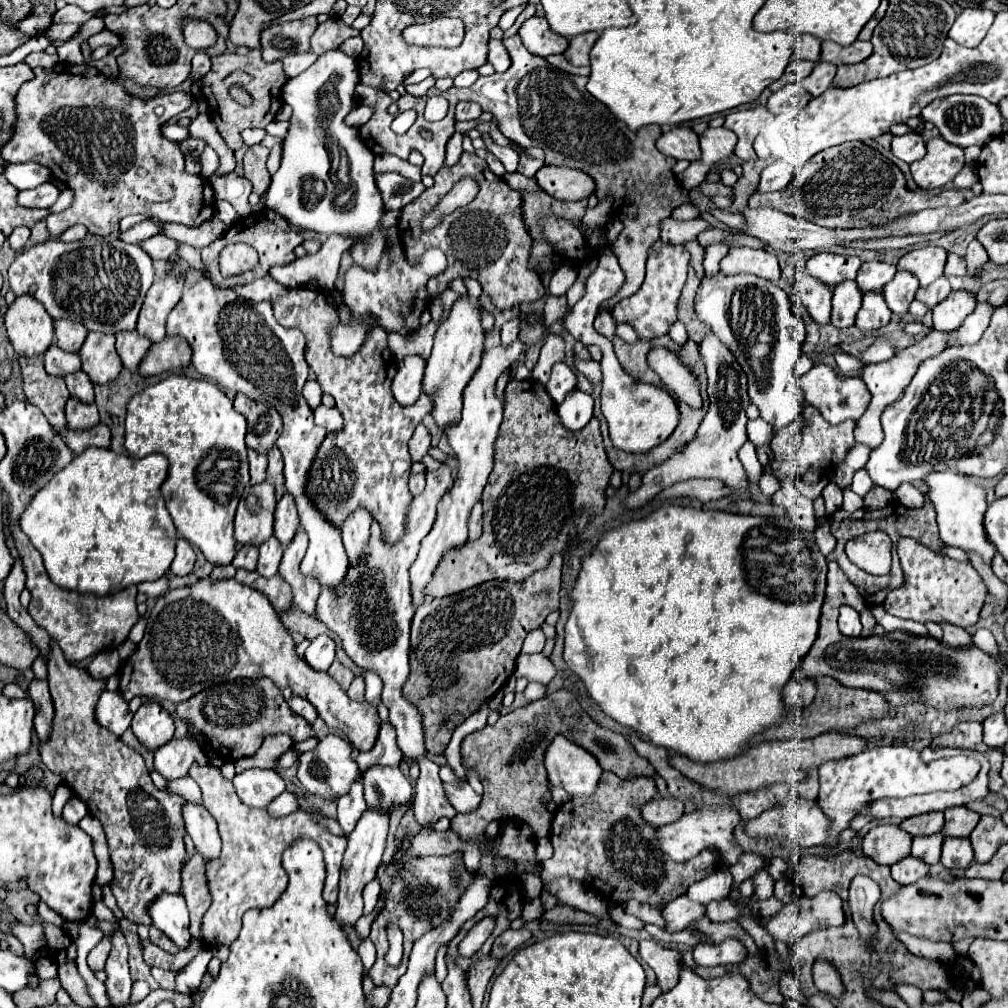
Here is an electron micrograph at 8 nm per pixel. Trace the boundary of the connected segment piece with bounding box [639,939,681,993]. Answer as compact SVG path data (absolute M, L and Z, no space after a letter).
M645 939L639 943L639 953L647 961L647 965L655 971L657 975L657 985L661 987L663 993L671 991L677 981L679 981L679 953L667 951L653 939Z

